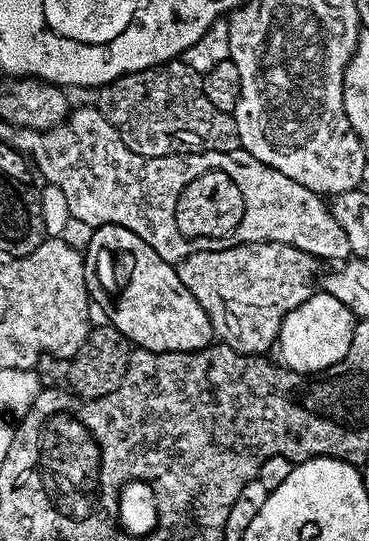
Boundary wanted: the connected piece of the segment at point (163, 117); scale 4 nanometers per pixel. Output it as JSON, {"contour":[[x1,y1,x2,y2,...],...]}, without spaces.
{"contour":[[181,59,167,61,164,65,154,65,145,71,130,73,110,81,98,90,97,108,120,133,125,147,137,155,165,156,179,150,211,150,215,153,234,154,240,148,237,123,232,114,217,111,203,90,200,73,187,66]]}

